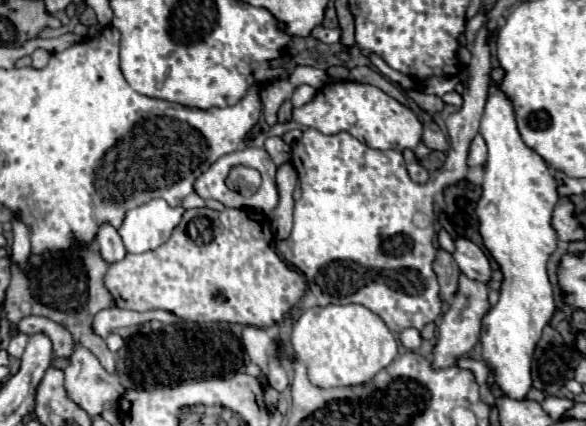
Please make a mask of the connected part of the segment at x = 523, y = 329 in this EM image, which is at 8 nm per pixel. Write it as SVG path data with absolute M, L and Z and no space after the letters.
M493 68L489 76L491 84L479 130L487 142L487 162L477 216L483 242L501 266L505 278L497 306L493 306L483 318L481 356L489 368L487 384L497 386L509 398L523 400L531 390L531 356L535 344L555 312L553 288L545 266L557 248L557 232L551 226L551 212L559 194L551 166L521 140L513 102L501 90L505 76L503 68Z

